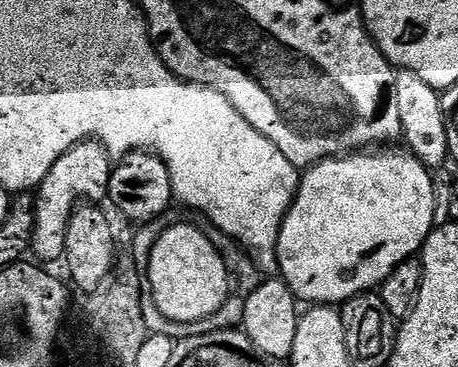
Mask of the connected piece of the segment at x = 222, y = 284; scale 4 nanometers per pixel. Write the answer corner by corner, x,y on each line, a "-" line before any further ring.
180,224
166,230
152,249
146,277
153,290
154,302
166,319
176,323
194,323
200,319
210,318
230,297
230,275
218,250
202,230
194,224

